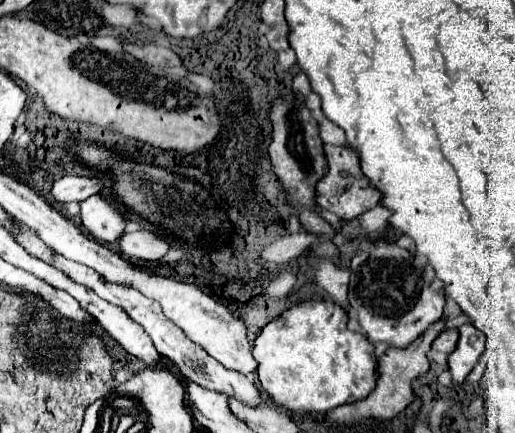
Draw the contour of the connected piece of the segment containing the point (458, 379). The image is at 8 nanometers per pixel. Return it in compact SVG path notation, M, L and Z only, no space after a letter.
M471 324L459 326L459 344L455 352L449 356L449 370L453 374L455 384L463 384L463 380L473 370L483 350L485 350L483 334Z

